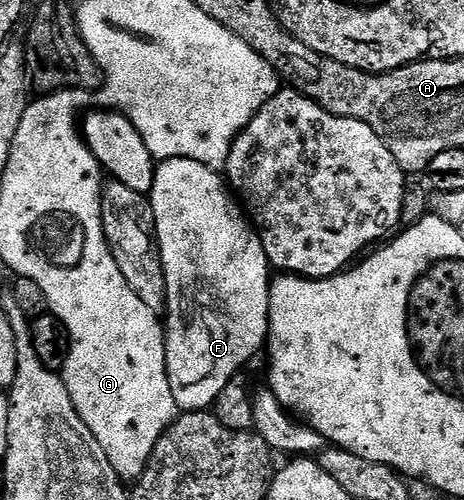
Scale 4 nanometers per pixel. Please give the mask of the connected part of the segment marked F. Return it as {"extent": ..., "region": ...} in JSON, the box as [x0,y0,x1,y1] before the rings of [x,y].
{"extent":[147,159,271,412],"region":[[[166,159],[158,162],[155,183],[147,198],[153,210],[153,229],[161,254],[161,275],[165,279],[163,326],[171,397],[175,397],[182,412],[203,411],[212,408],[219,393],[223,393],[223,385],[238,378],[240,371],[256,357],[257,350],[266,346],[271,282],[269,258],[263,253],[252,223],[231,194],[226,180],[199,161]]]}

